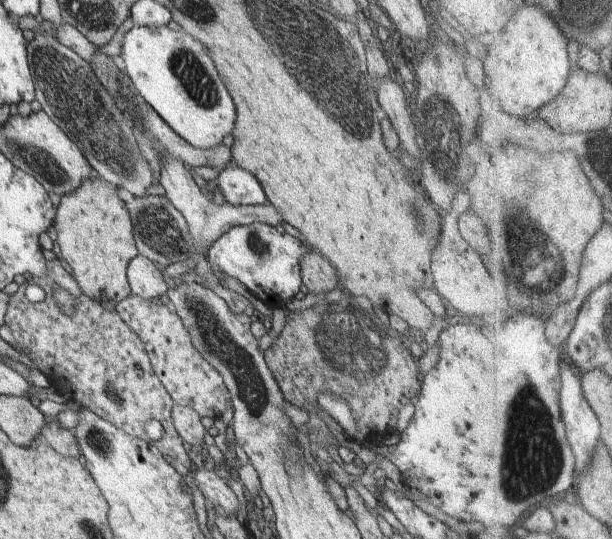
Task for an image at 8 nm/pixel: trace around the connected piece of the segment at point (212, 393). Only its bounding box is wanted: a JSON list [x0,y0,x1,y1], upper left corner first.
[116,293,230,419]

